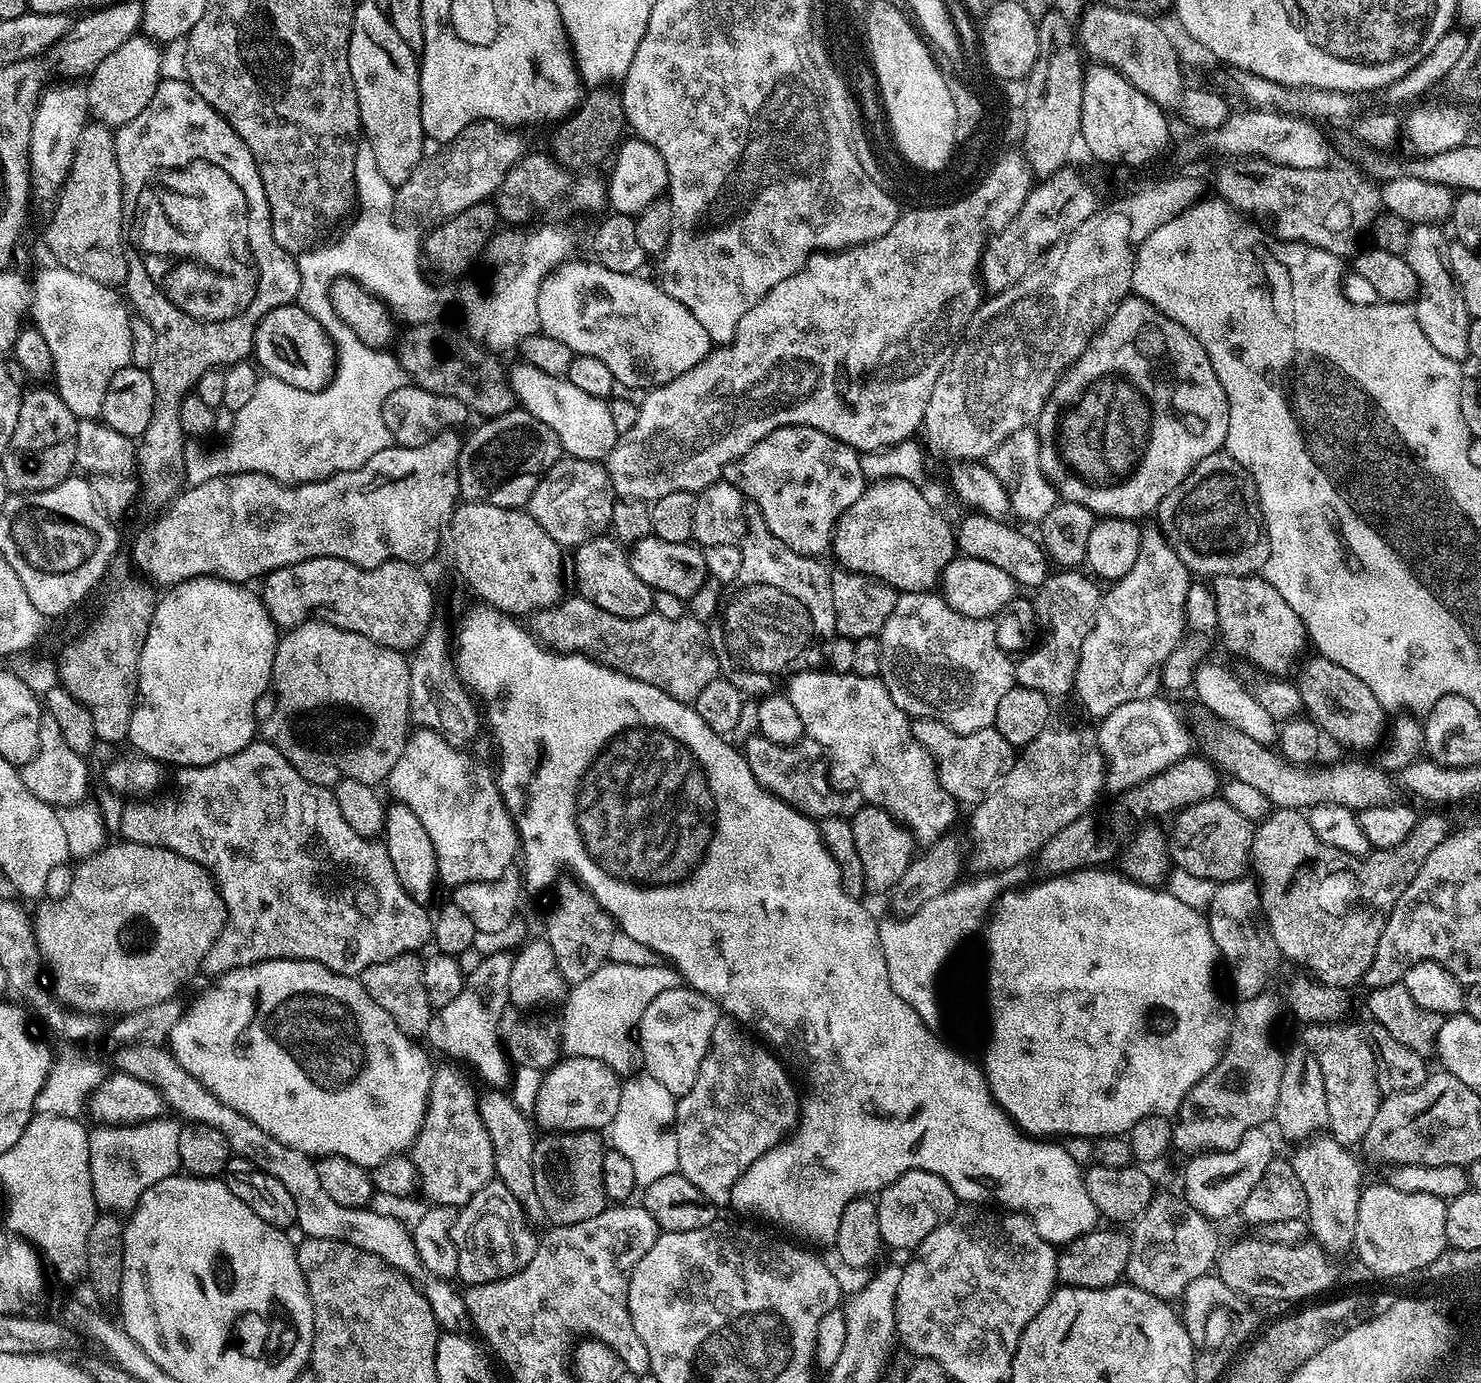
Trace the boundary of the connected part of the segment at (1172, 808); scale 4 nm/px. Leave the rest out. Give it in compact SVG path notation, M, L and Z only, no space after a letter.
M1189 754L1177 764L1171 764L1158 775L1136 784L1133 788L1119 793L1116 801L1105 812L1099 810L1079 816L1070 826L1058 830L1050 842L1046 842L1038 853L1041 873L1061 876L1076 872L1079 868L1108 866L1121 855L1122 849L1132 839L1134 830L1141 827L1151 816L1162 816L1166 812L1175 814L1181 808L1188 808L1203 800L1213 799L1221 791L1222 773L1211 759Z

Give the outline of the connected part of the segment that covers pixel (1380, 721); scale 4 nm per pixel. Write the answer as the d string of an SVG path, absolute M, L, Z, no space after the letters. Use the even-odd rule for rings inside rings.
M1310 656L1299 665L1300 677L1294 680L1300 691L1303 711L1315 721L1327 739L1329 736L1344 748L1372 748L1376 743L1379 745L1386 736L1386 710L1378 702L1374 690L1370 690L1362 678L1350 674L1350 670L1330 662L1325 656Z

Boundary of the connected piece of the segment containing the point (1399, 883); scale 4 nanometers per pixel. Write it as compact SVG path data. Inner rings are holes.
M1276 808L1255 825L1250 868L1253 873L1256 871L1254 876L1259 885L1258 908L1261 913L1264 911L1268 919L1266 930L1273 936L1285 961L1305 964L1308 967L1305 969L1317 980L1335 988L1351 989L1352 984L1359 985L1363 981L1366 970L1370 970L1370 962L1374 962L1378 938L1382 938L1382 930L1386 930L1388 913L1398 898L1406 894L1406 886L1414 882L1430 850L1450 835L1448 820L1440 813L1443 811L1429 812L1432 812L1429 816L1421 815L1417 819L1414 830L1410 830L1408 837L1398 842L1398 846L1377 848L1366 856L1351 856L1326 846L1326 842L1319 840L1314 830L1310 830L1308 817L1299 808Z

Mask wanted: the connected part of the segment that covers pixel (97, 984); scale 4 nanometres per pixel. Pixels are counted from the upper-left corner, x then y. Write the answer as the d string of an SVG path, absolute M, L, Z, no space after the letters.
M109 843L100 852L81 859L76 864L76 873L72 876L72 885L69 886L68 893L53 904L42 905L37 910L36 916L34 912L31 917L32 929L36 931L36 945L40 951L40 959L50 973L51 991L59 1003L77 1012L127 1014L142 1010L146 1006L154 1006L154 1002L166 1002L173 999L179 993L176 991L195 972L199 973L203 969L206 954L210 954L210 946L214 946L214 942L219 938L220 931L224 929L224 924L228 920L228 911L224 905L224 899L220 897L216 881L213 880L211 872L198 866L198 862L190 862L190 858L182 858L182 854L174 854L174 850L169 848L155 848L149 844L119 843Z

